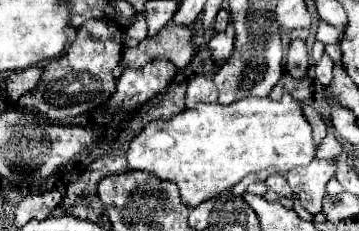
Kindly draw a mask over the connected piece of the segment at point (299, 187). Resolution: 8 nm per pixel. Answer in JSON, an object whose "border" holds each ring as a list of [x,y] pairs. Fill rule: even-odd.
{"border":[[[312,160],[304,168],[294,168],[288,172],[288,184],[300,204],[310,212],[318,214],[322,210],[322,198],[326,196],[326,184],[336,174],[336,164],[332,160]]]}

